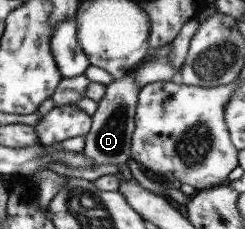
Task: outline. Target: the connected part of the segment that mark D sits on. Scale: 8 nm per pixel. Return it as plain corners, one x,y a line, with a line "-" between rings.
138,67
129,71
124,78
114,79
106,87
103,99
98,103
96,112
91,116
91,129
86,134
86,145
82,152
87,154
95,164
122,164
131,158
131,136
135,129
135,114
138,104
138,93
143,86
139,81
136,81
136,70

